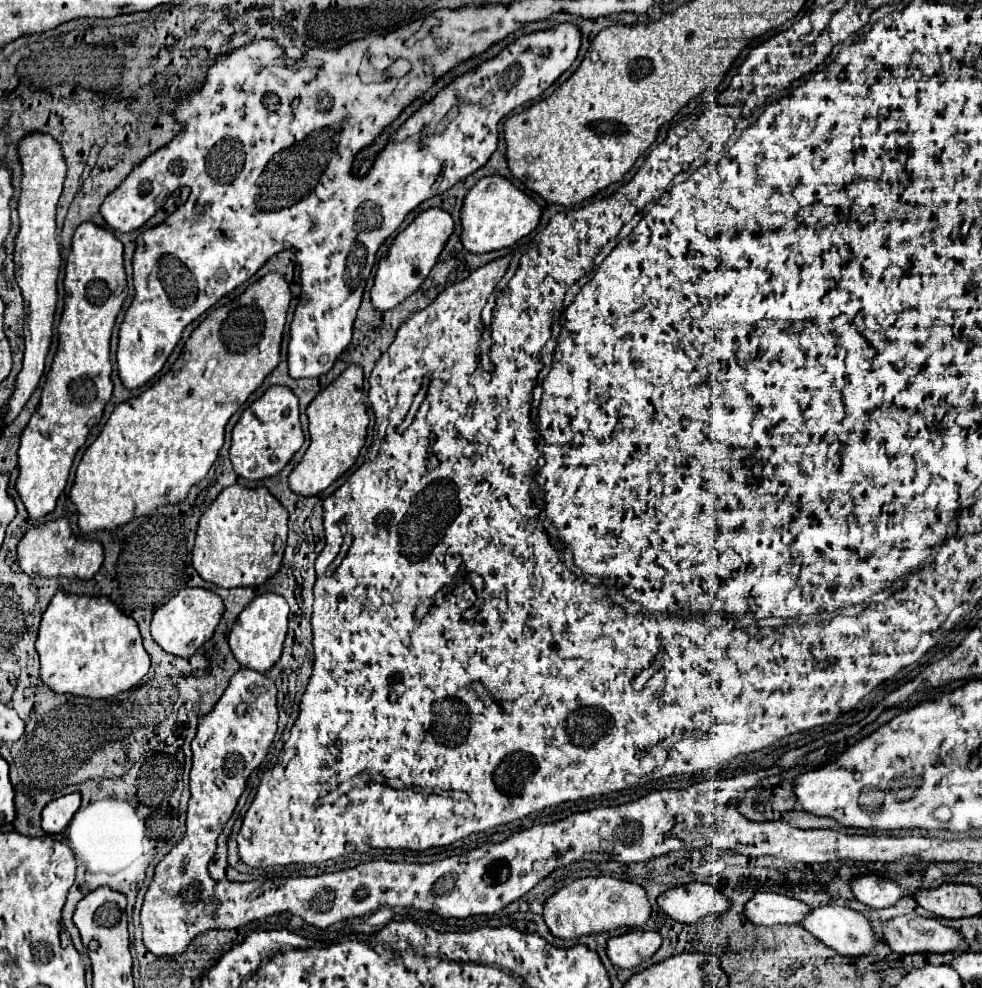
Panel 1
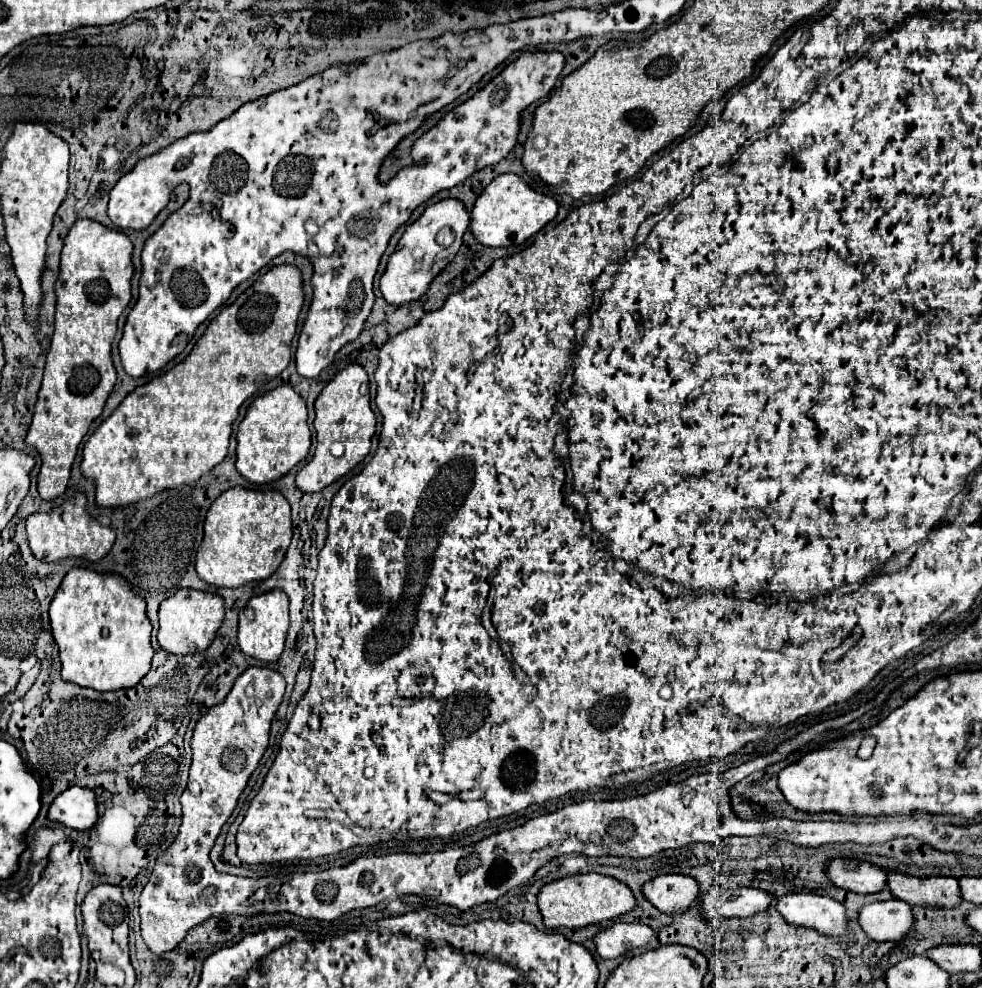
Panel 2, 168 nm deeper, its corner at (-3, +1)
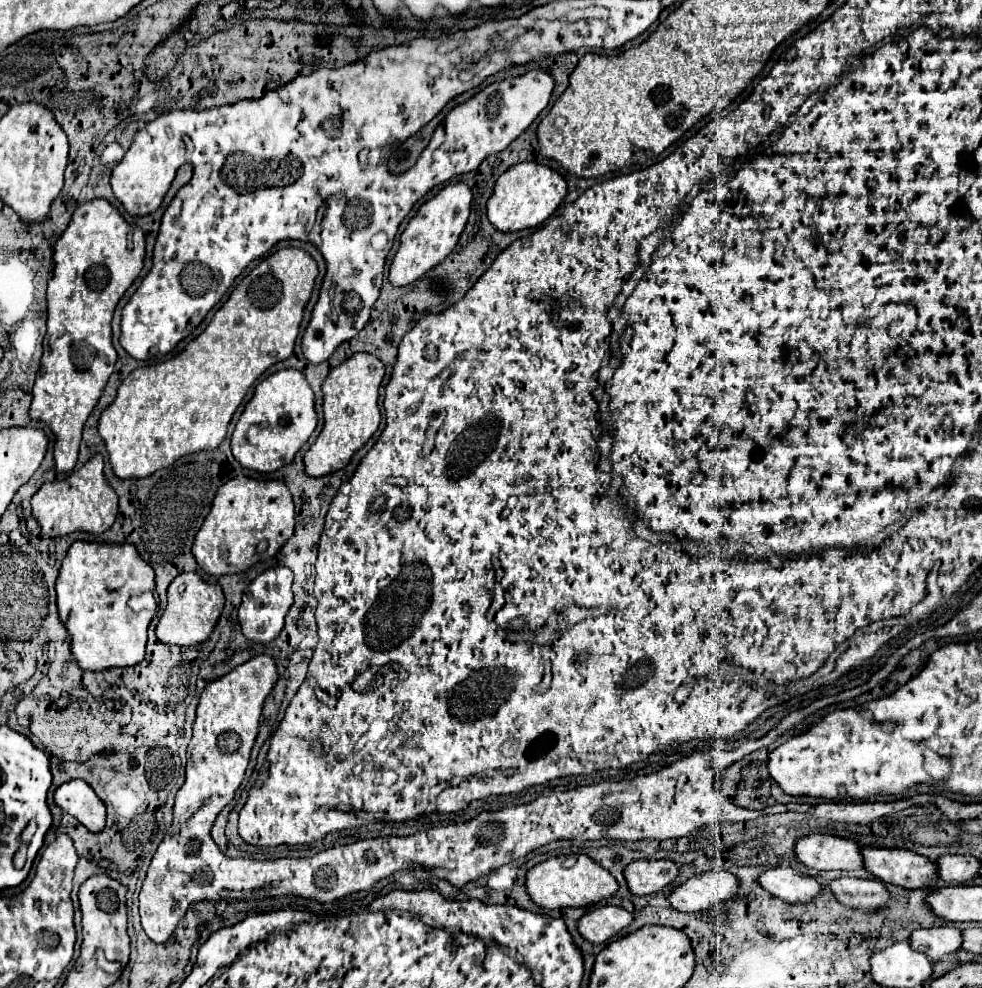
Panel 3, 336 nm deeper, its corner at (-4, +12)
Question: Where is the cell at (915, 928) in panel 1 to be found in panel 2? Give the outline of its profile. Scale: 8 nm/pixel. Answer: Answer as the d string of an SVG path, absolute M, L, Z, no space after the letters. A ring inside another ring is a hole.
M899 899L869 903L859 911L859 923L873 941L905 941L913 931L915 917L911 905Z

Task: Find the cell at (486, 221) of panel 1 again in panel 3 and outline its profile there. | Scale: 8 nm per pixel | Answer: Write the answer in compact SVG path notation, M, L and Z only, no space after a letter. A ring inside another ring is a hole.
M520 162L508 168L494 184L494 194L488 200L488 220L500 232L534 228L550 218L568 194L568 184L562 174L540 162Z

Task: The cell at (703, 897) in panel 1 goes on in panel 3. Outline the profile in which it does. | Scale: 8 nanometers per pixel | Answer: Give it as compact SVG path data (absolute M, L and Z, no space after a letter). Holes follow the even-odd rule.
M634 860L624 868L628 890L636 896L660 892L678 874L678 866L670 860Z

